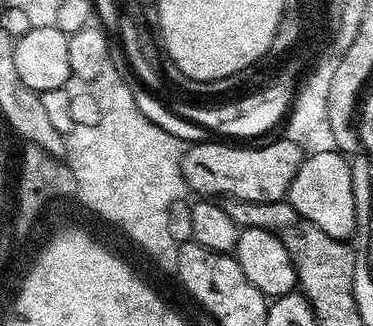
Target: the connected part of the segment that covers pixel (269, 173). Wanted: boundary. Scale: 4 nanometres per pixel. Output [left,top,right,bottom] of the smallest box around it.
[179,137,302,203]

